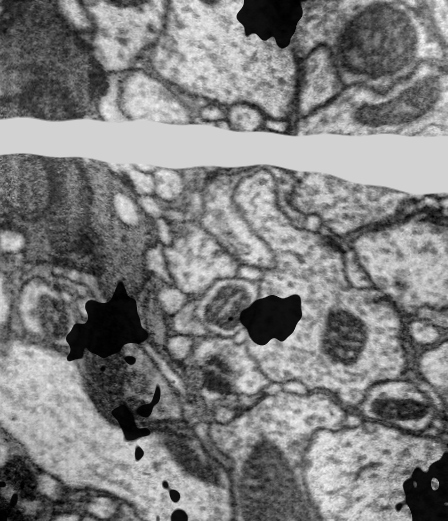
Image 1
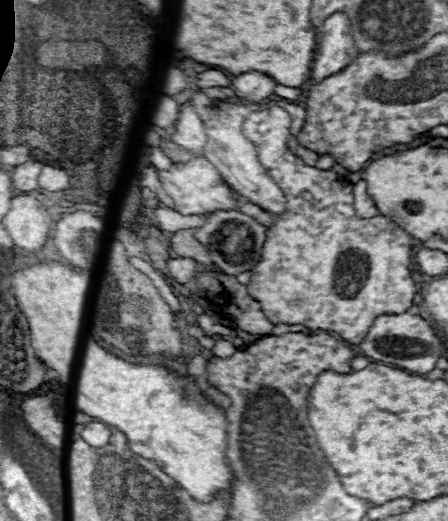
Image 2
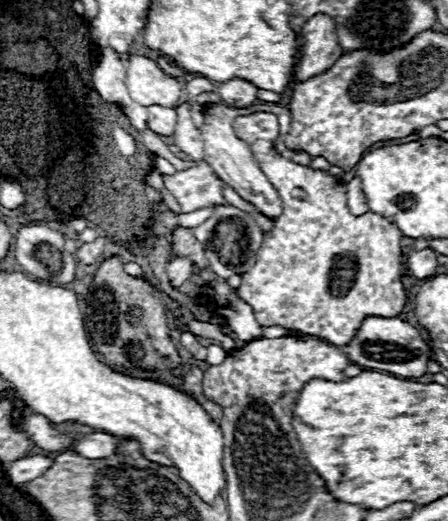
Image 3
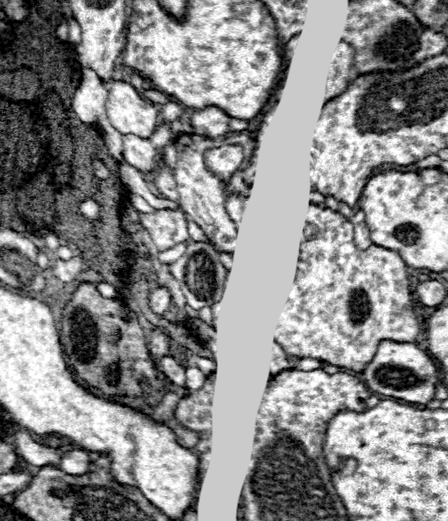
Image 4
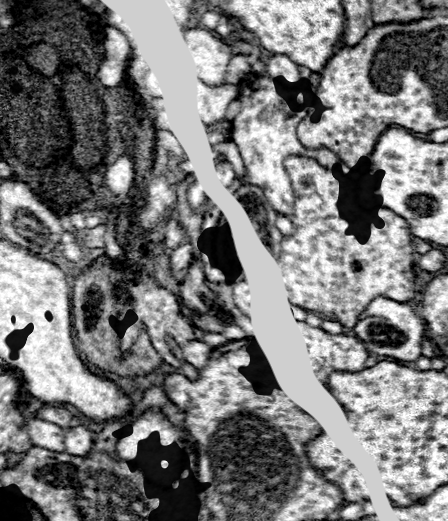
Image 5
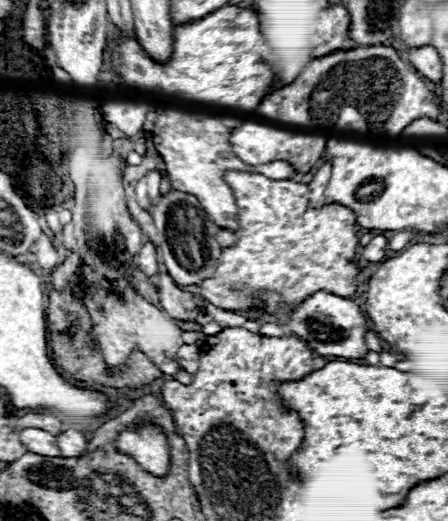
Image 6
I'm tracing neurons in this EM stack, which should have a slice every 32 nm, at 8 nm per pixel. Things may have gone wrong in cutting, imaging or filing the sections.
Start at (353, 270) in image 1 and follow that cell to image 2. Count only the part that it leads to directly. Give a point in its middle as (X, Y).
(365, 207)

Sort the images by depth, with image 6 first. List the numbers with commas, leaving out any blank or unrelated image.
6, 5, 4, 3, 2, 1

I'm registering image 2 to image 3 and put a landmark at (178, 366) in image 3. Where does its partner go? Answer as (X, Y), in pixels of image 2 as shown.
(180, 358)

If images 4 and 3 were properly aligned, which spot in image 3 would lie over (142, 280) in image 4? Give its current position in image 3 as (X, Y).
(163, 247)

